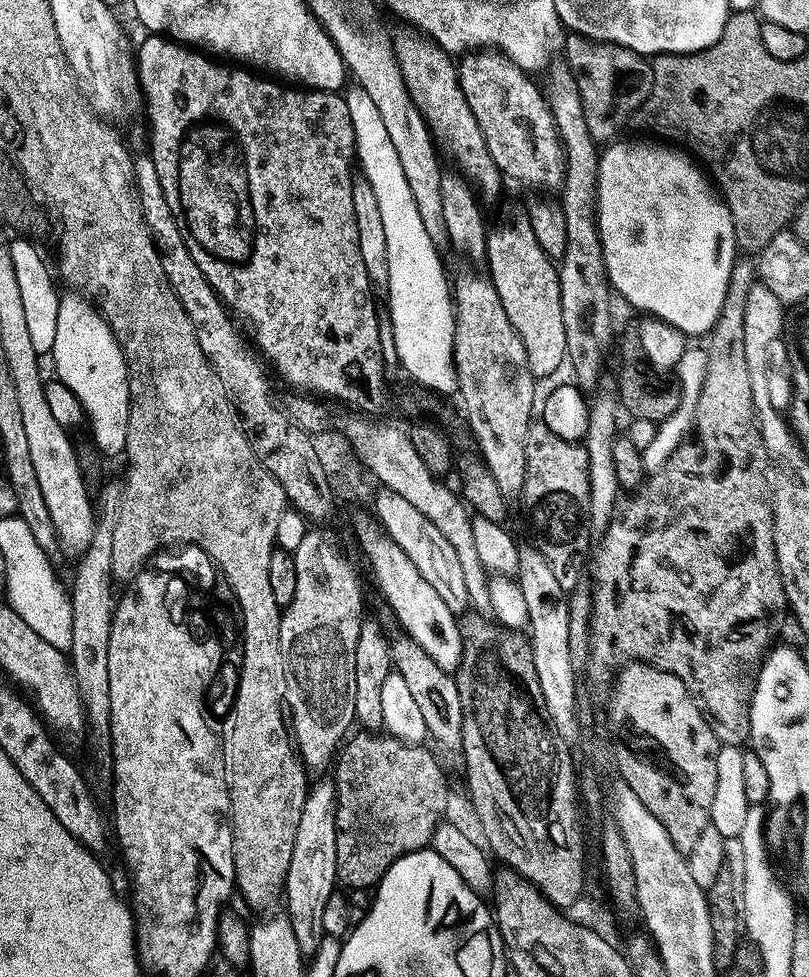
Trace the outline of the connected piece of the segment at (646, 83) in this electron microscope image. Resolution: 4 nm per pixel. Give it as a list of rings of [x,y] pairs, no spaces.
[[[575,34],[565,35],[562,57],[567,71],[571,72],[581,96],[586,126],[596,142],[612,142],[617,139],[620,127],[631,121],[648,100],[652,89],[652,66],[645,57],[634,50],[610,42],[591,40]]]

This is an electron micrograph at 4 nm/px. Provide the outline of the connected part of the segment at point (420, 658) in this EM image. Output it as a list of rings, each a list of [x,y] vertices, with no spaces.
[[[395,622],[389,624],[386,633],[392,667],[402,674],[402,678],[406,678],[406,686],[418,701],[422,718],[426,718],[426,730],[431,743],[436,743],[435,751],[439,759],[445,765],[448,763],[450,767],[459,769],[464,762],[464,743],[462,742],[462,704],[458,698],[456,677],[451,672],[442,671],[438,662],[434,662],[434,658],[430,658],[430,654],[426,654],[426,650],[422,650],[422,646],[418,646],[418,642],[414,642],[414,638],[410,638],[399,624]]]

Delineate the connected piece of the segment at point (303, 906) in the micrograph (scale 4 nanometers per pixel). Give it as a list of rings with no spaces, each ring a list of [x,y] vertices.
[[[331,779],[320,780],[311,785],[308,797],[302,810],[302,818],[298,822],[298,834],[294,834],[294,854],[290,854],[290,870],[284,879],[283,897],[288,898],[286,918],[294,930],[294,938],[298,938],[298,950],[301,957],[312,958],[326,939],[322,924],[327,899],[338,888],[336,879],[336,786]]]

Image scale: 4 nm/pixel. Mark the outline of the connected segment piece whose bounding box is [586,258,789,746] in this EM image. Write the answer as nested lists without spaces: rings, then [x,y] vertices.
[[[740,258],[732,266],[730,282],[726,290],[724,308],[716,320],[712,331],[706,340],[705,381],[702,382],[701,392],[696,394],[696,409],[694,410],[691,433],[674,450],[672,457],[658,471],[651,473],[639,488],[625,495],[616,505],[608,529],[599,537],[594,555],[590,560],[590,583],[592,585],[592,641],[590,655],[586,665],[588,676],[594,683],[600,684],[604,679],[624,667],[629,662],[651,664],[661,668],[663,672],[672,672],[686,686],[692,700],[709,720],[711,730],[716,740],[723,746],[734,744],[744,746],[749,743],[750,706],[752,695],[756,689],[756,679],[760,673],[760,665],[764,657],[773,647],[772,639],[784,620],[784,612],[789,611],[786,590],[782,586],[782,578],[778,570],[778,558],[774,546],[774,530],[772,529],[772,505],[770,503],[770,461],[768,451],[762,442],[760,426],[756,422],[756,410],[752,394],[752,370],[746,362],[746,346],[742,334],[742,314],[746,306],[746,294],[750,294],[752,285],[758,280],[758,264],[752,258]]]

